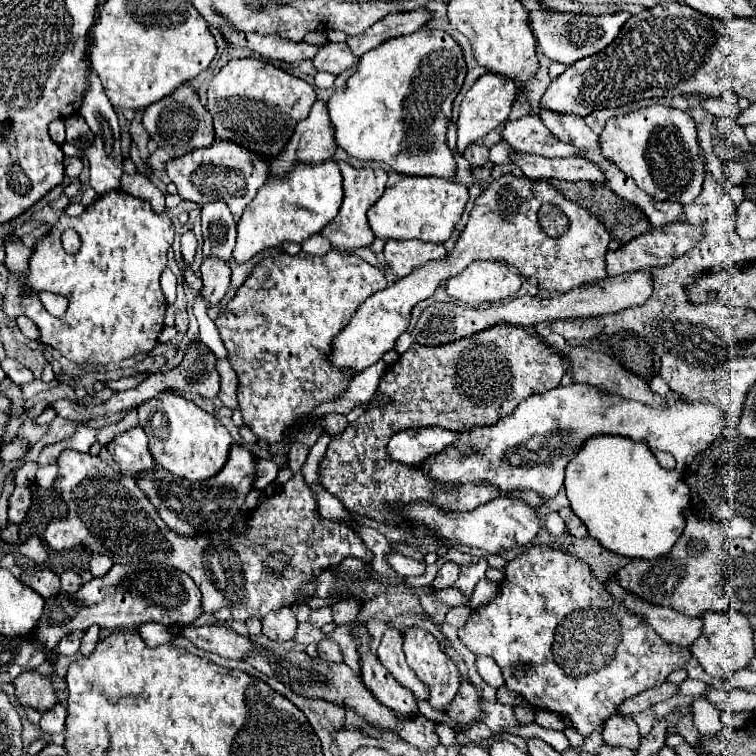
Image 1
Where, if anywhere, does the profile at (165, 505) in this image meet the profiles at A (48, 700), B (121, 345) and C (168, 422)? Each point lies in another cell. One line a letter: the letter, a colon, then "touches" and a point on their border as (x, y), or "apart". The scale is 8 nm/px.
A: apart
B: apart
C: touches (196, 481)

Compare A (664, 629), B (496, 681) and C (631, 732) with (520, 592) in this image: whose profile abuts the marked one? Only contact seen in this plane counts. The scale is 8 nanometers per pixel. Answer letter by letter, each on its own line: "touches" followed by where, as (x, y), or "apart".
A: touches (643, 619)
B: touches (496, 664)
C: touches (609, 717)

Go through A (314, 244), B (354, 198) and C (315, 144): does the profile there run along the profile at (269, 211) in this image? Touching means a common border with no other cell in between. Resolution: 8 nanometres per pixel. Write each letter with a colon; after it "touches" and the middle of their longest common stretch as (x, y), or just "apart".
A: touches (308, 237)
B: touches (342, 195)
C: touches (302, 162)

